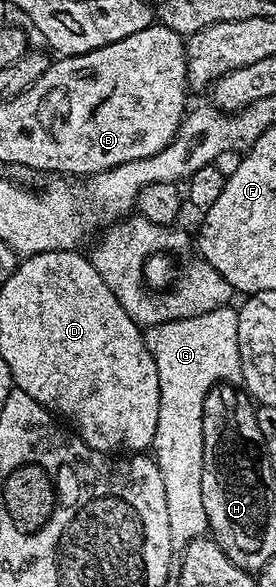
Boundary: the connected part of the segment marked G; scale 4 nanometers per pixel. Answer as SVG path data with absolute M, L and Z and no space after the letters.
M227 305L196 317L164 321L144 331L146 348L152 353L152 361L156 361L156 377L160 377L160 417L156 421L152 458L160 469L160 477L164 477L170 541L178 549L193 539L203 538L208 531L201 501L204 399L218 383L241 384L237 324L237 310Z

